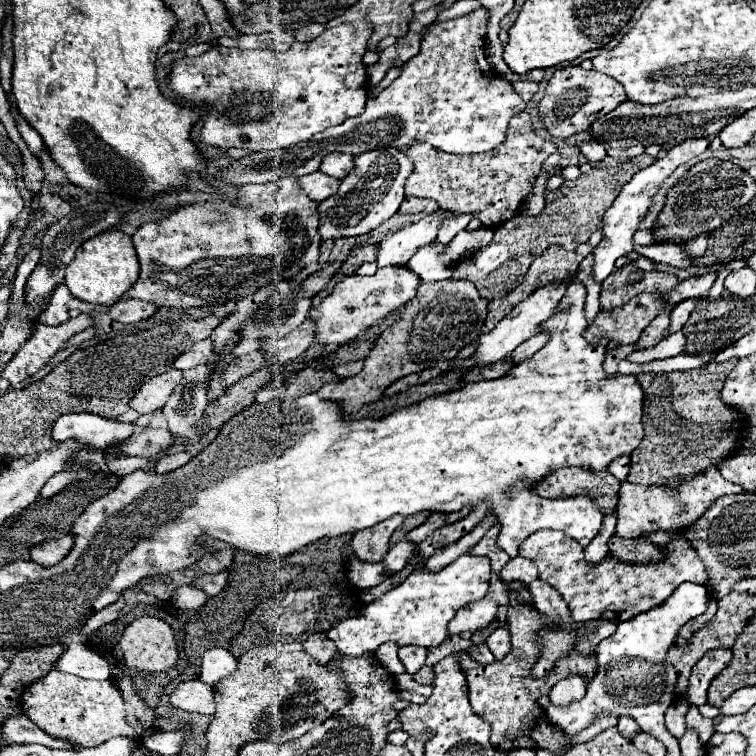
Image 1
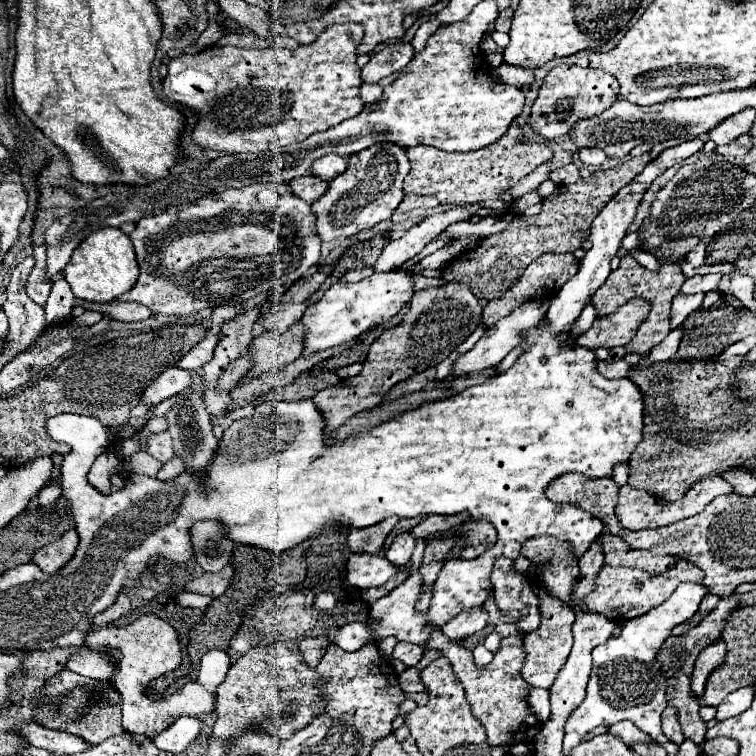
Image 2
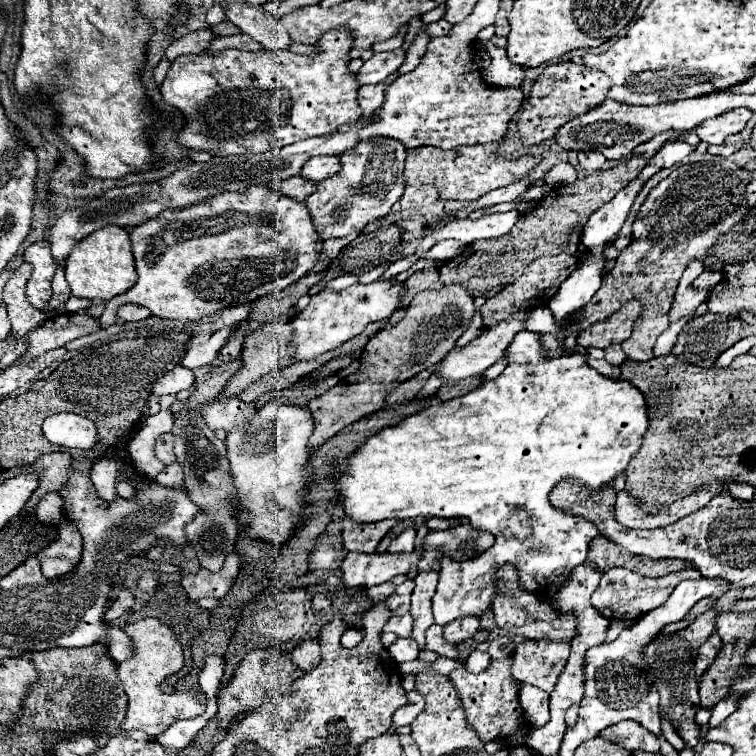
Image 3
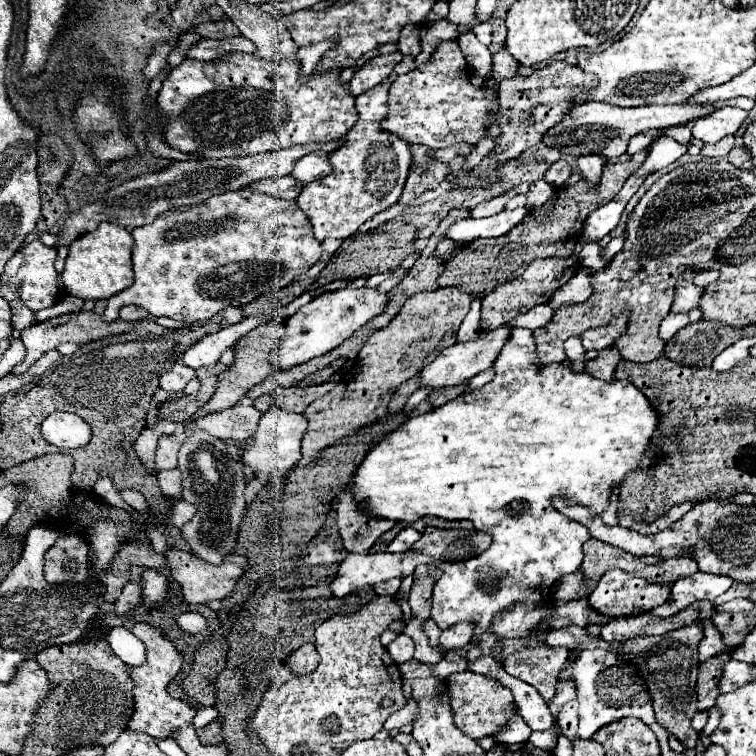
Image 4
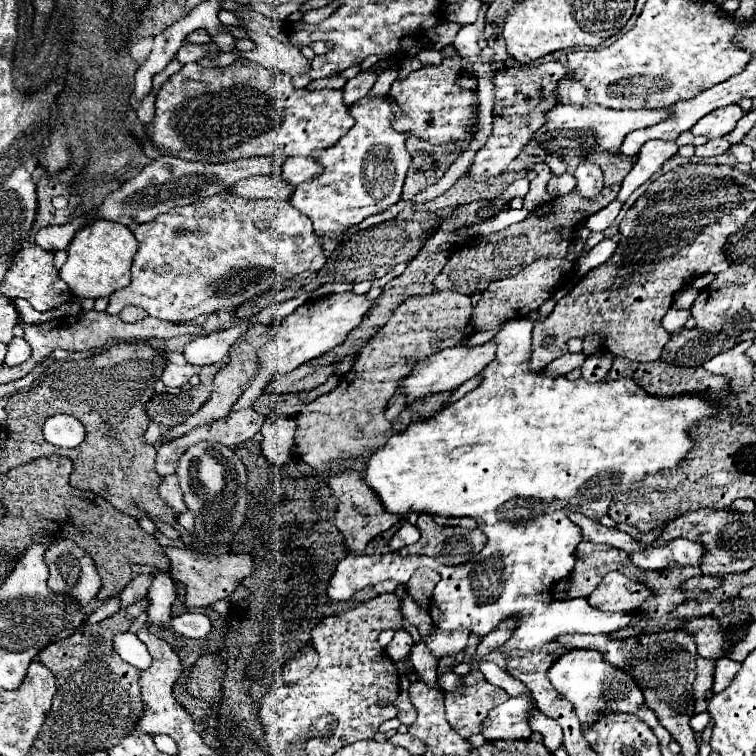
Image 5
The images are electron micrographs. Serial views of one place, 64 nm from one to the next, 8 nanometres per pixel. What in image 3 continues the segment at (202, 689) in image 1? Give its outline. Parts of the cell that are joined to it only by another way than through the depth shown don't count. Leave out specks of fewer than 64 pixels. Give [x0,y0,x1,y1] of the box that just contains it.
[120,618,205,738]

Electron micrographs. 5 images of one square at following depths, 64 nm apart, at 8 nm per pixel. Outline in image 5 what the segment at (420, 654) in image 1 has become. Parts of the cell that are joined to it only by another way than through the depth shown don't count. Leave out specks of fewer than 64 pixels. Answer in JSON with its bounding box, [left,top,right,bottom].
[386,630,412,660]

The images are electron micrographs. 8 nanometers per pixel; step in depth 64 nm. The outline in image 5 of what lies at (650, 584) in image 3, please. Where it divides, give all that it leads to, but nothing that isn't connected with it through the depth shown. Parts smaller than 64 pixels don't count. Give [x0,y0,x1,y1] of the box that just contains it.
[588,574,650,612]

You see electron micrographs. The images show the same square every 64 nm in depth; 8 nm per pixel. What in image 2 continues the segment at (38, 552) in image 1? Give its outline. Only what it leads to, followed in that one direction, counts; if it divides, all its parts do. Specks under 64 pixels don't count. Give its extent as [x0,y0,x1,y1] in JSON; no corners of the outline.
[32,528,80,574]

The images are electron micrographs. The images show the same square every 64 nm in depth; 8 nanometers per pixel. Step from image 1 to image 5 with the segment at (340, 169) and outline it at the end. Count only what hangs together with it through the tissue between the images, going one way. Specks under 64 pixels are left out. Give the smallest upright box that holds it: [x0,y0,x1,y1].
[280,158,320,184]

